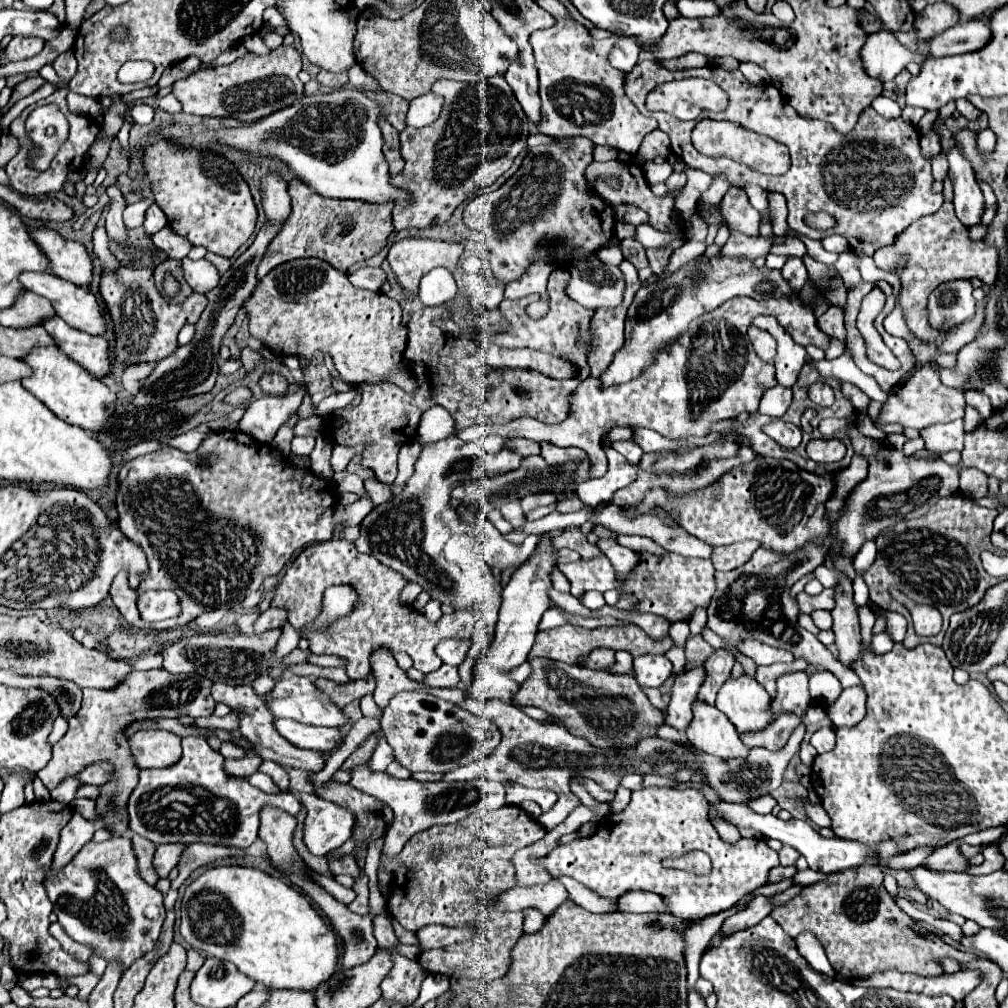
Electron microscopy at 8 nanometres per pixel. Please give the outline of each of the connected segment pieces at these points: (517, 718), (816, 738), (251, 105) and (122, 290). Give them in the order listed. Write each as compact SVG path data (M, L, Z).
M468 699L460 703L462 709L472 711L476 715L486 715L492 721L496 721L502 741L494 749L494 753L482 761L472 761L468 765L462 765L460 769L454 769L444 775L444 781L472 781L472 779L492 779L492 781L516 781L524 787L532 789L550 789L558 795L556 805L548 812L541 814L537 822L548 832L562 823L568 815L578 807L581 802L571 792L569 781L574 775L590 777L598 785L602 785L606 791L614 793L628 773L640 773L640 775L674 775L680 769L690 769L692 775L700 775L706 779L706 785L720 795L720 799L730 803L748 803L752 799L764 797L772 793L782 783L782 775L786 771L788 761L798 753L800 743L804 739L804 725L800 725L788 739L788 743L780 751L770 751L764 747L752 747L748 751L748 757L734 757L734 759L720 759L706 751L696 749L690 743L676 743L666 741L660 737L644 737L632 747L624 749L610 749L602 751L594 745L590 745L584 737L576 737L568 733L566 727L558 723L546 723L536 721L516 709L512 703L504 703L500 699L482 703L478 699Z
M822 727L822 729L818 729L818 731L812 735L810 743L816 747L818 753L828 753L828 751L832 751L834 745L836 745L834 729L832 729L832 727Z
M278 47L274 51L270 51L270 55L256 55L256 53L248 53L240 59L236 59L234 63L226 65L226 67L216 67L216 69L208 69L208 71L196 71L184 79L178 79L172 85L172 95L182 103L182 111L184 113L192 113L192 115L208 115L208 117L232 117L244 123L252 123L258 121L260 117L266 117L268 113L274 113L276 109L284 109L296 101L300 101L302 97L302 81L298 81L298 73L302 69L302 61L300 55L294 47Z
M124 267L118 275L102 275L100 281L100 297L106 305L106 311L114 325L114 359L124 365L134 363L158 363L164 357L172 355L178 347L176 337L178 331L186 323L196 323L202 311L208 305L204 295L190 295L184 303L172 305L168 303L152 279L154 269L128 269Z

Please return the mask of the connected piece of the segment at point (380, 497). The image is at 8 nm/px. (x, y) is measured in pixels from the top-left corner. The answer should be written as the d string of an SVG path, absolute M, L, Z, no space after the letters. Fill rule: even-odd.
M368 479L364 481L364 489L366 489L366 497L374 503L374 505L380 505L384 501L388 501L388 497L392 497L392 491L386 483L380 483L376 479Z

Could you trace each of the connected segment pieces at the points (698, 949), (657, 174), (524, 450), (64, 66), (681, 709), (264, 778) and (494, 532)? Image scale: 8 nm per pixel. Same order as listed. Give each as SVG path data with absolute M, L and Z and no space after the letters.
M746 893L734 907L722 911L722 913L714 913L708 915L704 919L694 919L688 921L684 929L680 929L680 935L684 939L684 961L686 961L686 969L688 969L688 987L694 987L694 983L698 981L698 963L702 957L702 951L706 949L708 941L712 939L712 935L722 927L724 919L734 915L736 911L744 909L746 903L750 903L754 897L754 893Z
M648 163L648 165L644 167L644 173L646 173L646 179L648 179L648 183L650 183L650 185L656 185L656 183L660 183L660 181L666 181L666 179L670 177L670 173L672 173L672 167L670 167L670 163L664 163L664 165Z
M512 439L512 441L508 443L508 447L510 447L510 449L516 449L516 451L518 451L520 455L524 455L524 457L540 453L540 445L538 445L538 443L534 443L534 441L524 441L524 439Z
M66 51L66 53L58 55L56 61L54 61L54 69L56 69L56 75L60 79L70 81L76 75L76 71L78 71L78 63L76 63L74 53L72 51Z
M696 667L686 673L682 673L674 687L672 687L672 699L668 703L668 711L664 715L664 723L684 733L692 721L692 701L698 695L700 681L704 681L704 669Z
M254 773L252 777L248 777L250 779L250 783L254 785L254 787L258 787L258 789L262 789L264 793L280 793L280 789L278 789L278 785L268 777L268 775L264 775L264 773Z
M480 515L474 523L472 535L480 541L480 553L482 559L488 563L490 569L506 571L506 569L518 569L524 563L524 557L528 557L536 545L536 535L528 535L524 543L514 545L510 543L492 523L486 515Z

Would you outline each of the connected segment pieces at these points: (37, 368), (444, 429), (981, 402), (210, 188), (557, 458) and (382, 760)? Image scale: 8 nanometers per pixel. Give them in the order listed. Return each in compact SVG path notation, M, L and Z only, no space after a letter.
M54 345L32 347L22 357L22 363L26 363L32 369L32 375L22 377L20 383L30 393L34 393L56 417L94 433L104 427L108 417L106 409L112 409L116 401L116 395L108 389L108 385L104 385L100 379L96 379L92 373L88 373L84 367L80 367Z
M430 407L422 419L420 419L420 425L418 425L417 441L421 447L428 445L428 443L434 443L434 441L440 441L440 439L446 439L454 433L454 421L450 417L450 413L444 409L444 407Z
M970 391L966 393L966 405L974 407L982 419L988 419L992 417L992 405L990 405L990 399L982 393L982 391Z
M158 139L146 149L144 165L152 183L156 205L168 217L168 225L188 237L192 245L204 245L208 251L232 257L244 245L256 227L256 207L246 181L232 163L212 153L180 149Z
M542 443L542 451L546 451L546 449L548 449L546 459L550 465L558 465L558 463L566 463L570 459L576 459L576 451L570 453L570 449L562 449L562 447L556 447L552 443Z
M380 735L380 737L378 737L378 745L374 747L370 765L372 765L372 769L376 769L376 771L386 771L386 767L392 763L392 759L394 759L392 747L390 747L388 741Z

